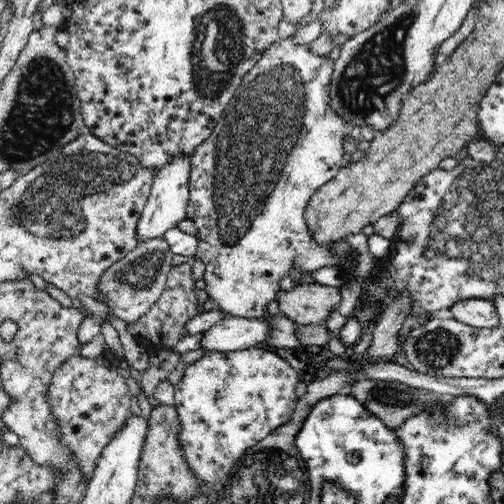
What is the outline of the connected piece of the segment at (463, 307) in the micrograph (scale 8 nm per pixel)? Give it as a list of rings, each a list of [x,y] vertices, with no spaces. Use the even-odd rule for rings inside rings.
[[[470,298],[460,300],[452,308],[454,319],[474,328],[496,328],[500,325],[498,311],[492,299]]]

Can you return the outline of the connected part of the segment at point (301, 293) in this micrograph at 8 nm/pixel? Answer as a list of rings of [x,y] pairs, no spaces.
[[[308,280],[298,282],[290,291],[280,289],[275,300],[288,322],[323,324],[342,302],[342,294],[338,287]]]

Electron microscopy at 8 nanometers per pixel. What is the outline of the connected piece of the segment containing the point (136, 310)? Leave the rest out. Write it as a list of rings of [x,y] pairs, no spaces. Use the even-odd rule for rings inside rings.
[[[164,238],[138,243],[134,250],[102,272],[96,284],[98,291],[102,293],[100,301],[107,305],[111,314],[124,320],[126,324],[137,321],[139,316],[150,310],[150,307],[160,298],[160,294],[164,292],[168,274],[174,265],[172,258],[175,255]]]

